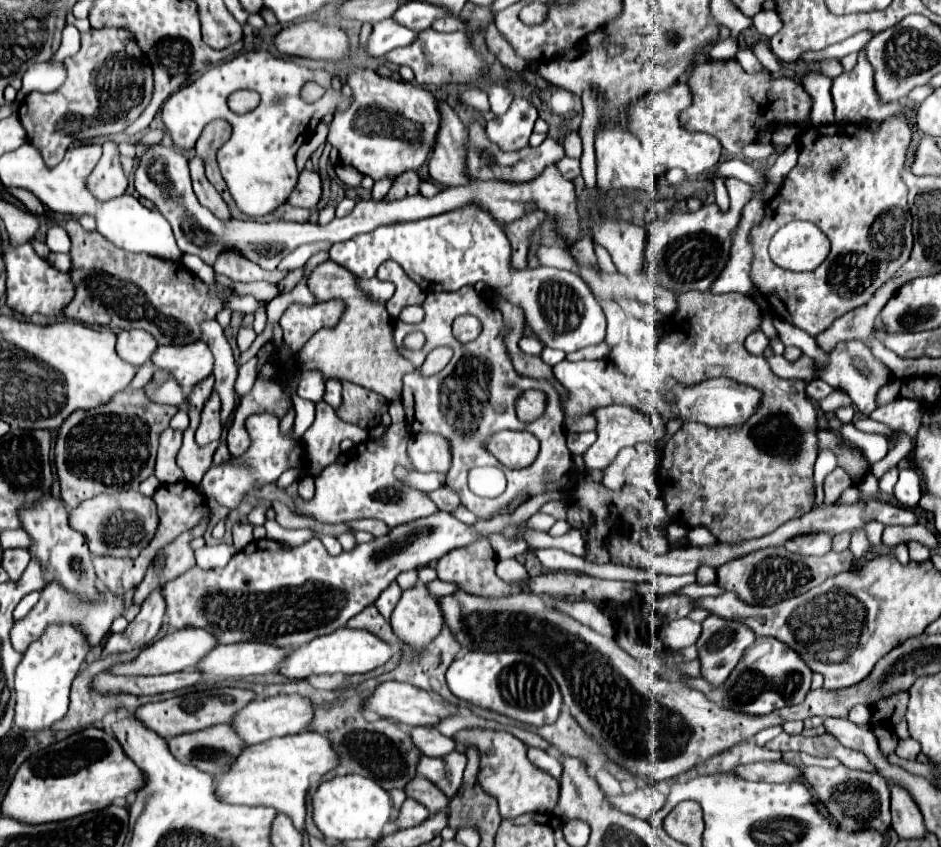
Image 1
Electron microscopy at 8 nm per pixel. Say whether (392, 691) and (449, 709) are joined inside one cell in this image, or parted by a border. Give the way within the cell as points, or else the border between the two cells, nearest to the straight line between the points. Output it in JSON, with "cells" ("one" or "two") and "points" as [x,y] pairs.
{"cells":"one","points":[[418,702]]}

